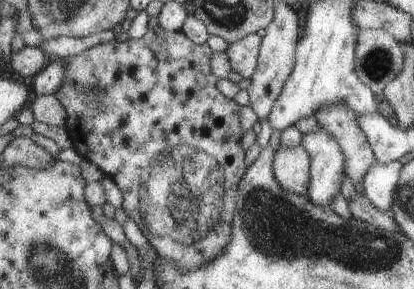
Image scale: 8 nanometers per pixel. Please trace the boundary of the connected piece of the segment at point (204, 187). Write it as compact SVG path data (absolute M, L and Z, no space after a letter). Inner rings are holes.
M161 26L149 28L149 31L137 39L125 39L120 42L118 39L107 43L97 44L79 55L64 59L65 75L61 87L53 94L66 109L67 131L72 140L73 147L84 159L95 163L103 174L112 178L119 186L123 194L122 207L127 215L137 222L139 229L147 238L156 253L161 258L167 258L183 271L199 269L213 261L230 244L232 238L232 221L235 217L236 201L238 196L238 185L240 179L247 171L245 165L245 149L241 147L239 139L243 135L243 129L239 125L239 105L233 98L227 99L219 93L215 87L217 76L211 69L211 55L214 51L207 42L196 44L182 31L170 32Z

